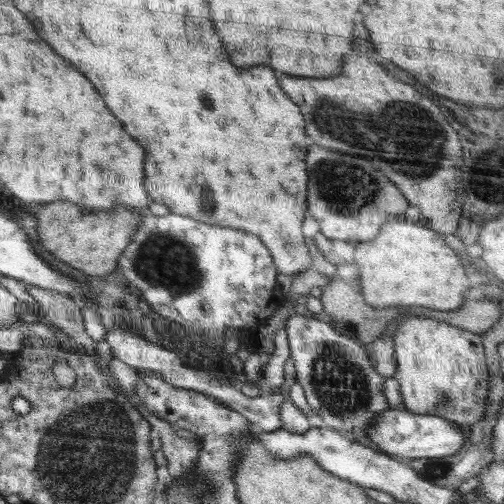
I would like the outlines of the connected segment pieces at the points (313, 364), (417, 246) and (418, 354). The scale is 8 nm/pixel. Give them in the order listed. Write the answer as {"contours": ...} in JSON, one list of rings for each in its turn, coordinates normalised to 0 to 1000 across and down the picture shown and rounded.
{"contours":[[[[579,623],[565,639],[563,655],[569,659],[575,683],[575,710],[583,712],[589,756],[601,766],[609,800],[619,808],[623,821],[631,823],[643,845],[673,853],[708,877],[728,873],[728,853],[740,843],[744,829],[774,812],[762,788],[762,750],[742,734],[734,722],[734,704],[724,683],[683,663],[671,663],[657,641],[621,633],[617,627]]],[[[782,437],[758,448],[754,464],[734,480],[702,484],[700,522],[708,524],[722,599],[738,609],[853,611],[869,617],[909,615],[925,597],[923,579],[938,565],[940,552],[923,538],[913,508],[881,484],[881,476],[837,444]]],[[[825,625],[804,631],[788,647],[780,677],[788,718],[780,748],[794,762],[802,812],[825,821],[877,825],[891,837],[929,845],[929,855],[933,855],[931,845],[944,841],[962,825],[976,742],[972,730],[964,726],[954,665],[885,643],[885,639]]]]}

